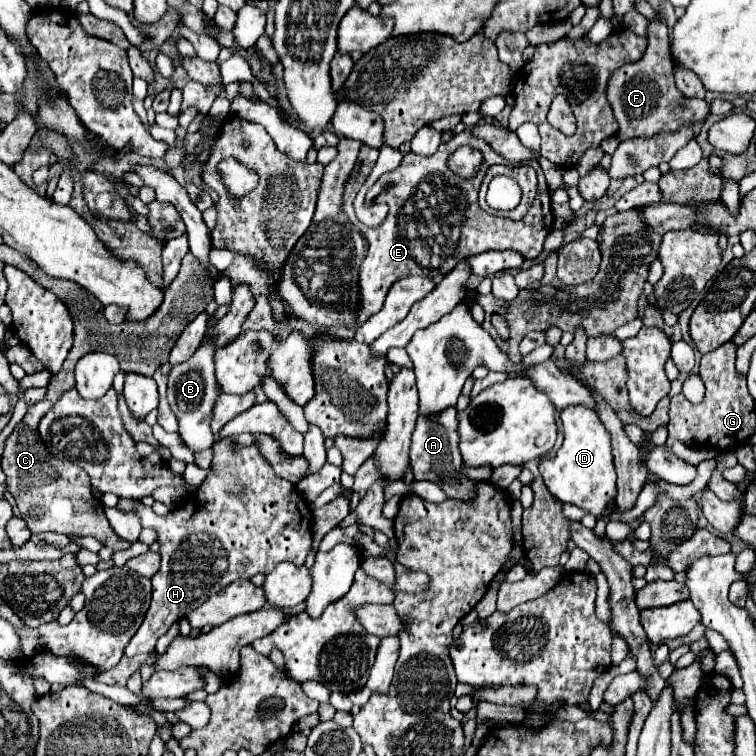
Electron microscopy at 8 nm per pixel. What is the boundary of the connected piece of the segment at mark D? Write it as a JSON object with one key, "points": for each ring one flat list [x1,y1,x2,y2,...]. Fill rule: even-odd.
{"points":[[568,405,560,411,560,423,564,429,564,443,554,457,542,455,538,469,548,491,562,503,578,505,580,509,600,515,608,501,616,495,616,471,610,451,610,437,596,413,586,405]]}

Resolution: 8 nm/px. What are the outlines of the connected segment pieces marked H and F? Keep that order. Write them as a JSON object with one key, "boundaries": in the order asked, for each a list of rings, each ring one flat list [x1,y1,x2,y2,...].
{"boundaries":[[[230,437,218,439,214,445,214,457,210,471,200,485,198,491,190,493,188,499,180,505,180,509,170,511,164,517,158,517,152,507,146,507,142,503,136,505,136,501,120,499,120,509,136,509,140,513,142,527,150,527,156,531,156,541,160,543,160,557,162,565,158,573,150,579,152,581,152,603,146,613,144,623,140,625,138,633,130,639,126,647,126,655,150,655,156,647,156,641,160,635,164,635,172,623,184,615,188,615,192,609,202,605,210,595,222,591,226,585,238,579,250,579,256,573,270,573,278,563,290,561,294,565,304,565,310,545,312,545,312,511,306,503,306,499,298,493,296,485,290,481,284,481,276,477,272,471,272,465,260,455,258,447,250,445,244,447,236,443]],[[656,13,656,19,648,21,648,49,634,65,616,69,606,87,606,97,614,109,614,117,620,125,616,137,620,141,632,137,652,137,660,131,672,131,686,123,696,123,710,113,710,105,704,99,688,99,674,85,672,61,670,61,670,37,664,15]]]}

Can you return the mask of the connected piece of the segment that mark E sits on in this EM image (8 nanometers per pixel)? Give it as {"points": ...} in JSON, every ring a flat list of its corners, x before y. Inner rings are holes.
{"points":[[468,129,462,131,460,135,452,137,448,143,442,143,440,149,430,155,430,157,420,157,416,153,408,153,404,155,402,159,402,165,392,171,394,173,394,187,392,187,392,203,390,205,390,211,386,215,386,231,362,231,364,237,368,239,368,255,362,263,362,269,360,269,360,313,358,313,358,323,352,327,352,329,326,329,322,327,328,335,334,335,338,339,352,339,356,329,372,315,372,313,378,313,382,309,382,303,384,303,384,297,388,293,388,289,408,277,408,275,420,275,420,277,430,277,430,279,436,279,440,275,446,275,450,273,450,263,456,263,456,261,462,261,462,259,468,259,470,255,476,255,476,253,484,253,484,251,506,251,506,249,512,249,516,253,520,253,524,259,538,259,542,249,544,249,544,241,552,229,552,223,554,223,554,215,552,215,552,207,550,207,550,193,548,193,548,185,546,185,546,179,542,175,542,169,536,161,530,161,530,165,536,169,538,173,538,181,540,181,540,193,536,195,528,215,522,219,522,221,512,221,512,219,504,219,504,217,492,217,492,215,486,215,480,205,478,205,478,189,482,183,482,179,485,175,483,169,480,169,474,176,474,181,460,181,460,177,452,177,452,173,448,173,444,161,448,157,448,153,452,153,452,149,458,149,460,145,476,145,482,143,482,139,468,139,468,137,474,137]]}

